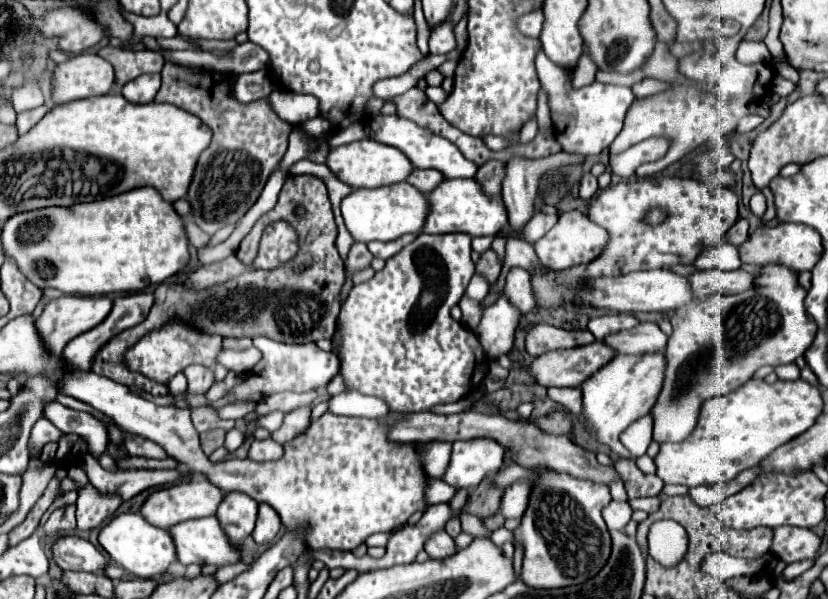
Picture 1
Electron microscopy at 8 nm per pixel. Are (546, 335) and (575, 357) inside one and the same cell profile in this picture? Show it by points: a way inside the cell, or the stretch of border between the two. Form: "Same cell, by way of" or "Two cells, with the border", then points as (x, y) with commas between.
Two cells, with the border (535, 357), (552, 350), (587, 346), (588, 344), (593, 344), (596, 340)

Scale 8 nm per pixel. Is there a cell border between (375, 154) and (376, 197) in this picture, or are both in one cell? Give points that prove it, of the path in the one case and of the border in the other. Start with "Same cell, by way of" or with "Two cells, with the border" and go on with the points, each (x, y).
Two cells, with the border (353, 189), (388, 187), (406, 181)

